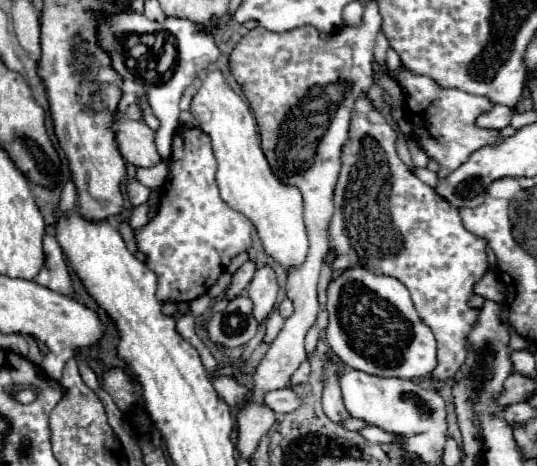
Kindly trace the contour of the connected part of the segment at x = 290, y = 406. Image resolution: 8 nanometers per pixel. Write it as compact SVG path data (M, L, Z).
M279 389L279 391L267 391L267 395L263 395L263 401L267 407L271 407L271 411L275 411L277 415L285 415L295 411L301 401L299 397L293 393L293 389Z

